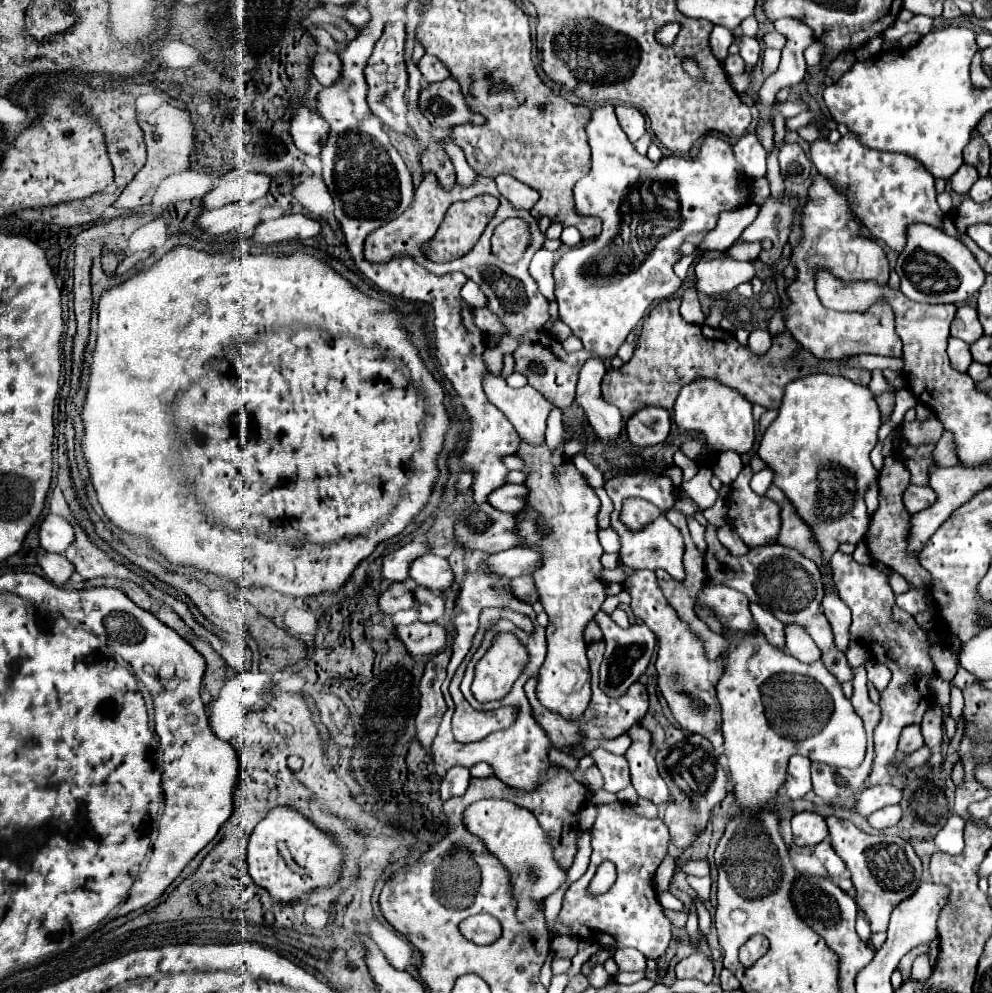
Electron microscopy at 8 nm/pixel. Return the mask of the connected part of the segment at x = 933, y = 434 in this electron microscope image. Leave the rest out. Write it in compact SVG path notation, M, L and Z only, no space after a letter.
M932 414L926 420L914 420L914 422L904 422L902 424L902 434L904 438L908 438L914 446L918 446L920 442L938 442L938 438L942 436L942 422Z

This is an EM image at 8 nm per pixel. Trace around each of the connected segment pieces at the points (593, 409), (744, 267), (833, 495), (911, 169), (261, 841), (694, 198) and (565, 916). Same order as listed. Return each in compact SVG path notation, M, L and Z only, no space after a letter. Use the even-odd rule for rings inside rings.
M588 360L578 378L576 402L586 410L588 422L592 430L602 438L606 444L614 444L622 428L622 414L616 406L604 402L600 392L600 382L606 374L606 366L596 360Z
M730 256L700 258L696 264L694 288L698 294L724 296L730 294L738 284L750 282L755 276L752 262L738 262Z
M810 374L786 386L778 418L768 426L758 446L756 454L774 472L772 484L784 492L784 496L794 504L796 514L812 528L814 542L820 548L828 576L832 576L830 556L838 550L838 546L844 542L858 544L868 532L870 516L866 512L864 492L876 476L868 454L876 446L880 424L878 404L874 400L874 394L866 386L858 386L850 380L828 374Z
M846 134L838 144L830 144L828 140L812 142L812 162L818 172L848 198L852 212L870 234L888 244L894 252L900 254L904 250L910 224L922 222L942 230L944 212L936 204L934 178L914 158L908 158L906 154L868 150L860 146L854 134Z
M278 806L254 828L246 848L246 862L248 874L256 884L268 890L276 900L292 902L314 888L332 886L338 878L344 854L337 842L302 814L292 808Z
M606 104L592 110L586 124L586 134L592 148L592 170L582 180L578 180L572 190L574 208L578 214L598 216L602 220L602 234L590 244L582 244L558 258L558 262L554 264L554 294L560 320L564 320L564 324L572 328L572 334L582 340L586 350L600 354L604 360L610 360L626 340L628 332L636 328L636 324L644 318L650 304L658 298L672 298L680 290L682 280L674 274L672 266L678 260L676 248L684 242L684 238L690 232L702 232L706 228L714 230L722 212L732 212L748 204L750 192L742 190L744 168L736 162L732 144L714 132L704 136L694 160L672 154L664 156L660 162L650 162L646 156L634 150L632 142L626 138L616 120L614 106ZM656 184L660 184L664 190L672 190L678 198L672 200L662 192L656 194Z
M612 802L612 804L602 804L598 808L598 816L596 822L592 826L592 856L590 856L590 866L586 870L586 874L576 880L562 902L562 910L560 910L560 920L564 922L564 926L568 926L578 938L584 940L594 940L600 946L606 948L636 948L640 950L646 958L650 960L658 960L670 946L672 940L672 924L664 914L664 908L660 906L660 902L656 900L656 890L652 884L654 872L660 866L662 858L666 856L668 850L668 826L660 820L660 818L642 818L634 812L634 808L630 804L622 804L622 802ZM604 860L612 860L616 864L618 870L618 878L612 884L612 888L608 892L604 892L602 896L592 896L588 892L590 882L596 874L596 868L604 862ZM596 930L598 932L606 932L612 938L596 938Z

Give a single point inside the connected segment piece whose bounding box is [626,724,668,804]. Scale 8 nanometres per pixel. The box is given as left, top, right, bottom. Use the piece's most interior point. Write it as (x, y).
(643, 770)

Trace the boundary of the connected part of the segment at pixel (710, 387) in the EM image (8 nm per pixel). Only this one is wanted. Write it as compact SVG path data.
M698 378L696 382L690 382L686 384L678 398L676 398L676 404L672 408L674 412L674 422L676 426L682 430L682 432L700 432L704 436L702 442L686 442L682 446L682 452L688 456L688 458L696 458L700 448L702 446L708 446L716 452L722 452L722 450L734 450L738 454L744 454L748 452L752 446L754 446L754 418L752 418L752 404L748 404L746 398L742 398L736 390L732 388L724 388L718 384L718 382L712 382L712 380L702 380Z

